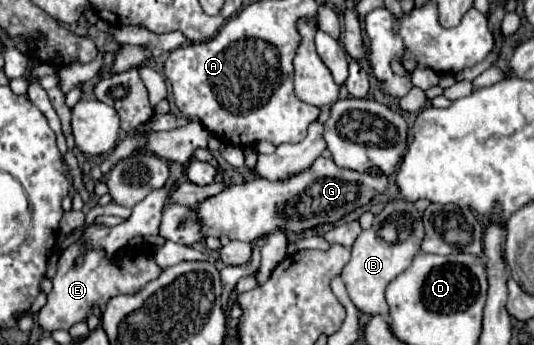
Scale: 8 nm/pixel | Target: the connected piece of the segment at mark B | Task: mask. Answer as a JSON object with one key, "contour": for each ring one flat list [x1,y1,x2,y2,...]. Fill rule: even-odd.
{"contour":[[396,199,396,201,390,201,374,219,374,225,368,229,368,231,362,231,356,239,356,243,352,245,352,257,348,261,348,265,344,267,342,271,342,281,346,285,346,291,352,299,352,303,358,307,358,311,362,313,368,313,368,315,388,315,388,303,384,299,384,291,388,287,388,283,392,279,396,279,402,271,406,271,412,263,412,259,416,257,418,249,420,249,420,243,424,239,424,225,422,225,422,219,420,219,420,211,416,215,412,215,414,219,414,227,412,227,412,233,404,239,404,241,396,241,396,243,386,243,378,231,380,231,380,225,384,223,386,217,390,217,392,213,406,213,406,205,412,205,412,203,406,203,402,199]]}

